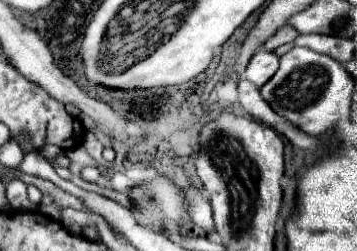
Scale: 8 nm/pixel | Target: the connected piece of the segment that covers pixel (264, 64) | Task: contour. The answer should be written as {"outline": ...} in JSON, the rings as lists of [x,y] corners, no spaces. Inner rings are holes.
{"outline":[[[257,51],[247,69],[245,69],[245,75],[251,83],[255,83],[259,89],[271,79],[271,75],[277,71],[279,67],[279,57],[275,53],[267,53],[267,51]]]}

